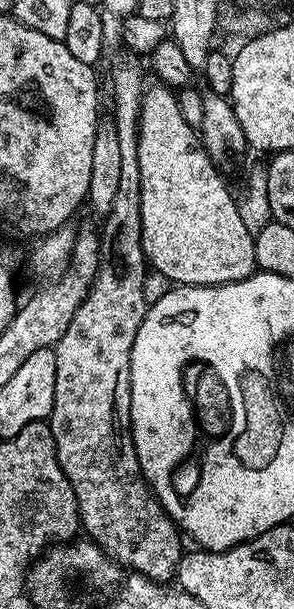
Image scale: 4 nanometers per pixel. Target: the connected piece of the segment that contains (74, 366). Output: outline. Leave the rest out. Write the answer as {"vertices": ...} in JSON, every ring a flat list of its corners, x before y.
{"vertices":[[126,56,121,58,111,71,114,111,113,115,111,115,111,121,116,125,119,133,119,153,123,160,123,173,119,176,119,189,115,193,115,201,111,201,111,209,103,216,105,228,100,228,99,231,101,237,101,260,99,261,97,276,83,301,83,305,79,305,79,309,75,309,75,317,71,317,71,325,67,325,67,333,63,333,63,337,57,342,55,348,57,352,57,360,55,361,55,401,47,422,55,441,57,460,71,485,71,489,75,492,75,501,81,514,81,526,84,534,92,542,99,544,122,567,137,571,141,575,146,575,147,578,153,579,157,583,168,584,176,576,177,566,183,554,183,546,181,547,182,536,179,534,177,524,170,519,169,514,161,506,161,500,153,494,149,484,145,481,145,475,141,472,141,466,139,465,139,457,135,453,133,426,131,425,131,349,135,345,139,325,143,325,147,310,147,299,145,303,145,271,147,272,147,264,145,254,141,248,141,178,139,177,139,157,137,156,137,145,139,143,137,129,141,121,142,97,145,92,145,84,143,85,143,73,138,65,140,62,134,56]]}

